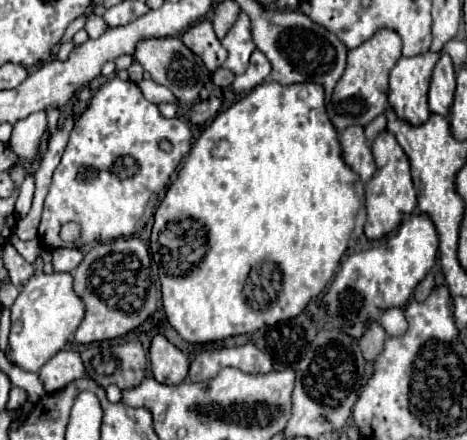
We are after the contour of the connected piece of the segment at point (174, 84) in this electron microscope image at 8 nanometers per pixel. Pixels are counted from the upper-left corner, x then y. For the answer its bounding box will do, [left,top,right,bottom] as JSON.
[136,37,210,103]

